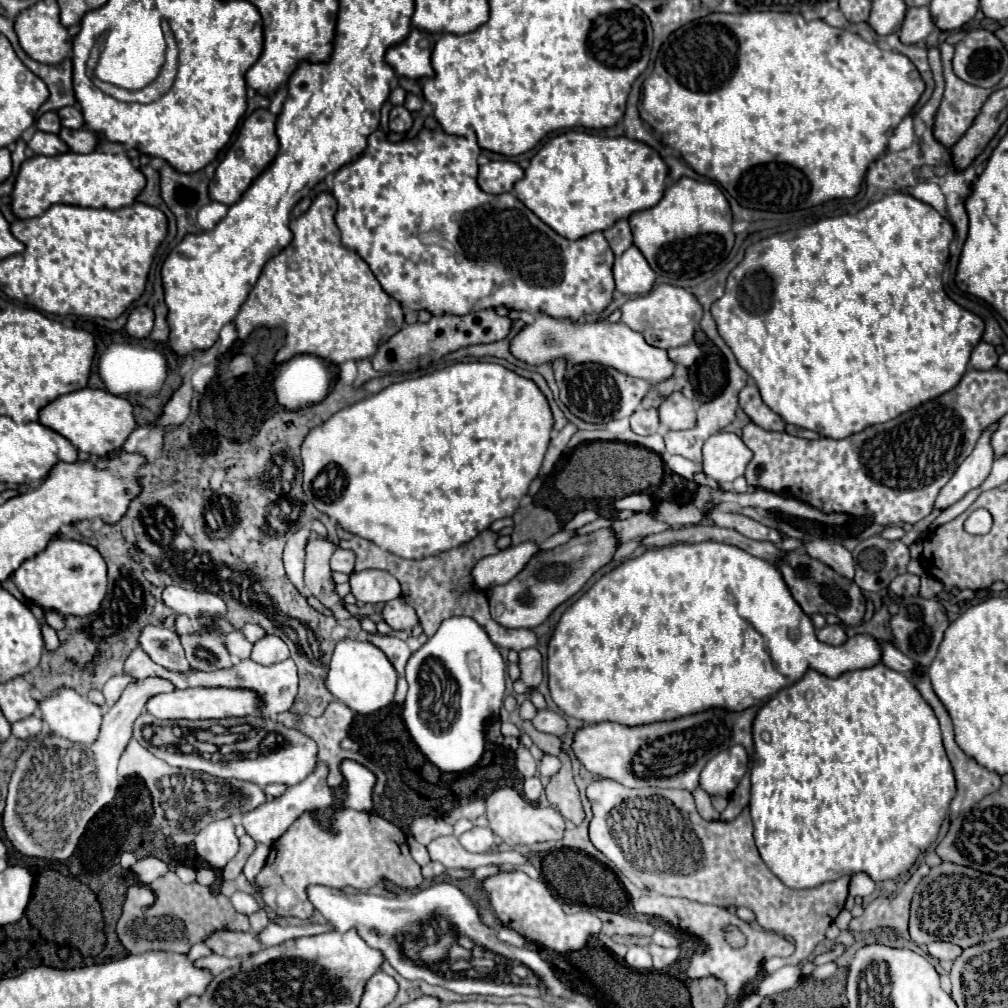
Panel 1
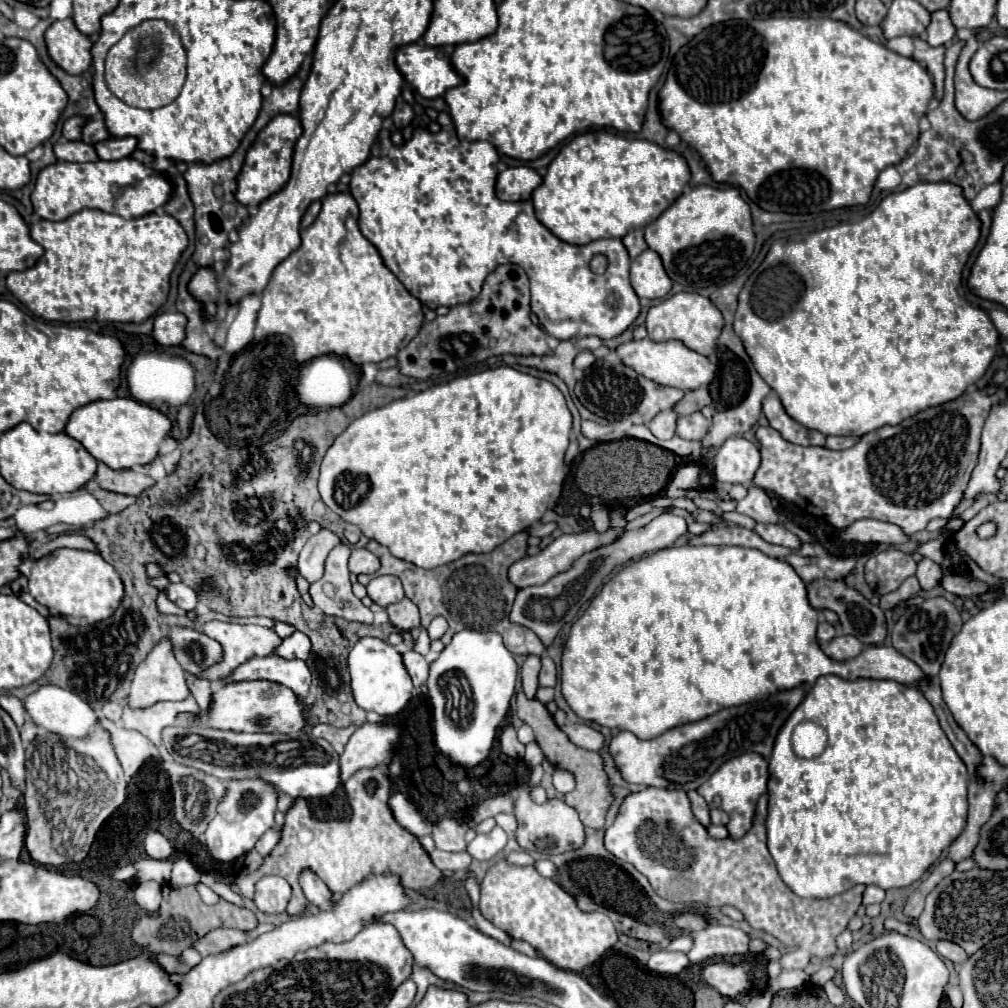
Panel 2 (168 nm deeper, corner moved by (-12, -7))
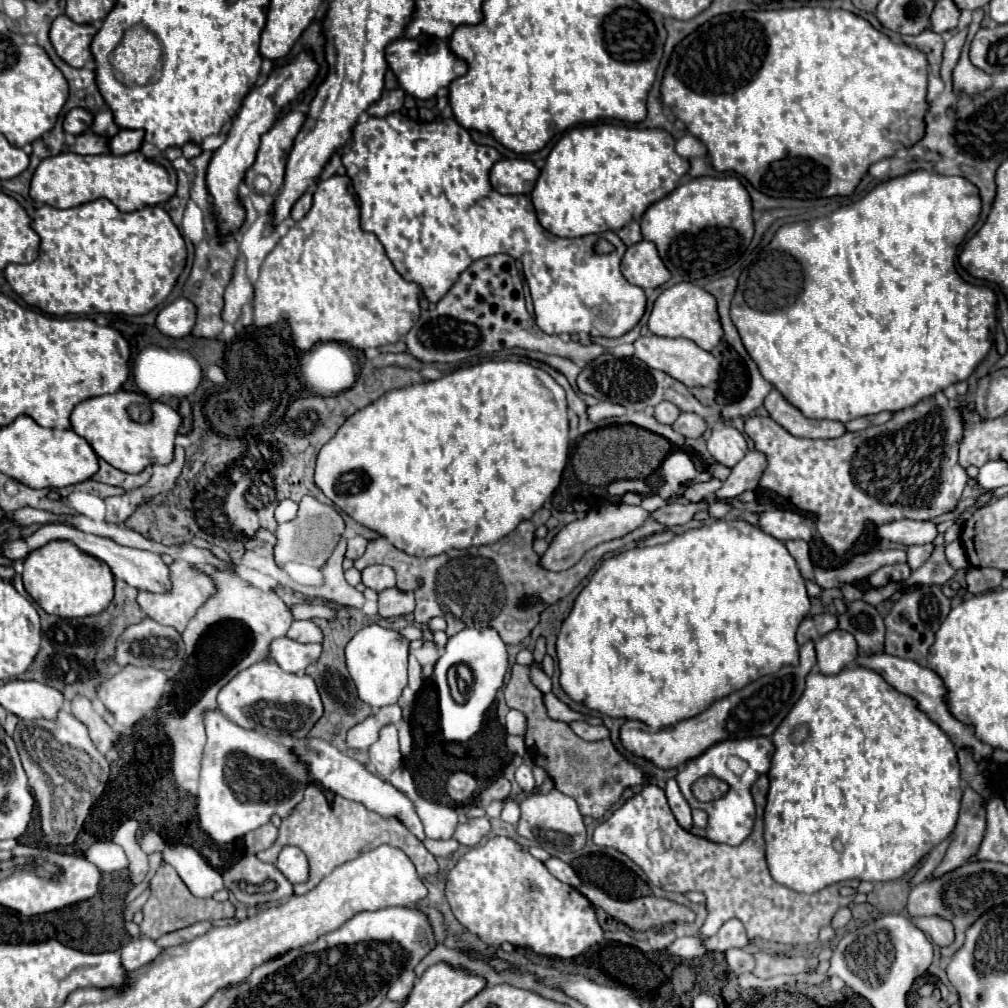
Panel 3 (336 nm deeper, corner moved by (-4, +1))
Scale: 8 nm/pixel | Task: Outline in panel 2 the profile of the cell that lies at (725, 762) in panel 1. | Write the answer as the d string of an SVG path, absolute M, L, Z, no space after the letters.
M744 753L744 755L738 755L738 757L730 759L730 761L726 761L696 791L706 799L710 809L718 807L718 809L722 809L722 811L726 811L730 815L730 821L726 825L728 837L730 839L740 839L752 827L752 821L754 821L754 815L756 815L756 803L758 803L758 797L762 793L766 793L768 779L770 779L768 761L760 753Z

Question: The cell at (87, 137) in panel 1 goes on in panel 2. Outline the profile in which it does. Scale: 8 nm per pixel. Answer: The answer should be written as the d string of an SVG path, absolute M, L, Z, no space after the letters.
M112 137L112 139L106 139L104 143L96 143L96 153L100 159L106 159L106 161L116 161L116 159L124 159L124 157L130 157L134 153L138 145L138 139L136 137Z

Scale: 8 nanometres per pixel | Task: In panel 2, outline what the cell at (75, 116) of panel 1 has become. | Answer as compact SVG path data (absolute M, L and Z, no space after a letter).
M90 119L82 131L82 141L84 143L100 143L100 141L106 141L110 137L106 125L102 121L96 121L96 119Z

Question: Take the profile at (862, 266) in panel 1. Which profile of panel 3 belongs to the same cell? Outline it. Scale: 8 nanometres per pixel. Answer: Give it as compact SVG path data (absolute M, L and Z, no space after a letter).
M912 171L902 177L888 179L876 185L864 199L850 207L840 207L830 217L800 221L792 225L782 225L766 249L760 253L758 261L750 267L748 277L740 279L736 295L732 299L730 317L740 331L744 347L752 355L754 363L760 367L764 379L768 379L794 407L800 407L810 419L828 421L850 421L864 415L874 415L880 411L902 411L916 405L918 401L932 397L934 393L946 389L952 383L964 381L976 369L976 365L988 355L994 329L996 329L996 295L988 287L968 285L960 279L954 261L966 233L974 227L980 215L978 189L964 177L946 177L930 171Z

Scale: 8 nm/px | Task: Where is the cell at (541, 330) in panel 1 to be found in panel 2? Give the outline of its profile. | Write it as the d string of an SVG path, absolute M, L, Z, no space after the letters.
M642 339L642 341L630 341L630 343L624 343L616 349L616 353L622 357L622 361L640 371L640 375L660 383L660 385L668 385L668 387L676 387L676 389L682 389L682 391L694 391L702 385L710 385L714 381L714 375L716 375L716 365L688 349L684 343L680 341L662 341L662 343L656 343L656 341L650 341L650 339Z

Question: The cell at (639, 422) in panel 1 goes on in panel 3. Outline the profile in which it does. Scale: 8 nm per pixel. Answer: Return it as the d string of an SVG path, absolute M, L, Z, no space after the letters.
M662 401L654 407L654 417L658 423L666 423L666 425L672 425L676 421L676 417L680 415L680 409L674 405L674 403L668 403L668 401Z

